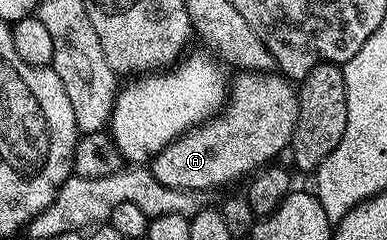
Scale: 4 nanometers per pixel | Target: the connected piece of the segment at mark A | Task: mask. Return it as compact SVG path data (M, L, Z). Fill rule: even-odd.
M238 71L234 76L227 88L225 106L212 120L185 132L152 157L152 174L163 186L190 192L221 188L240 176L256 173L290 147L297 125L298 89L276 71Z

